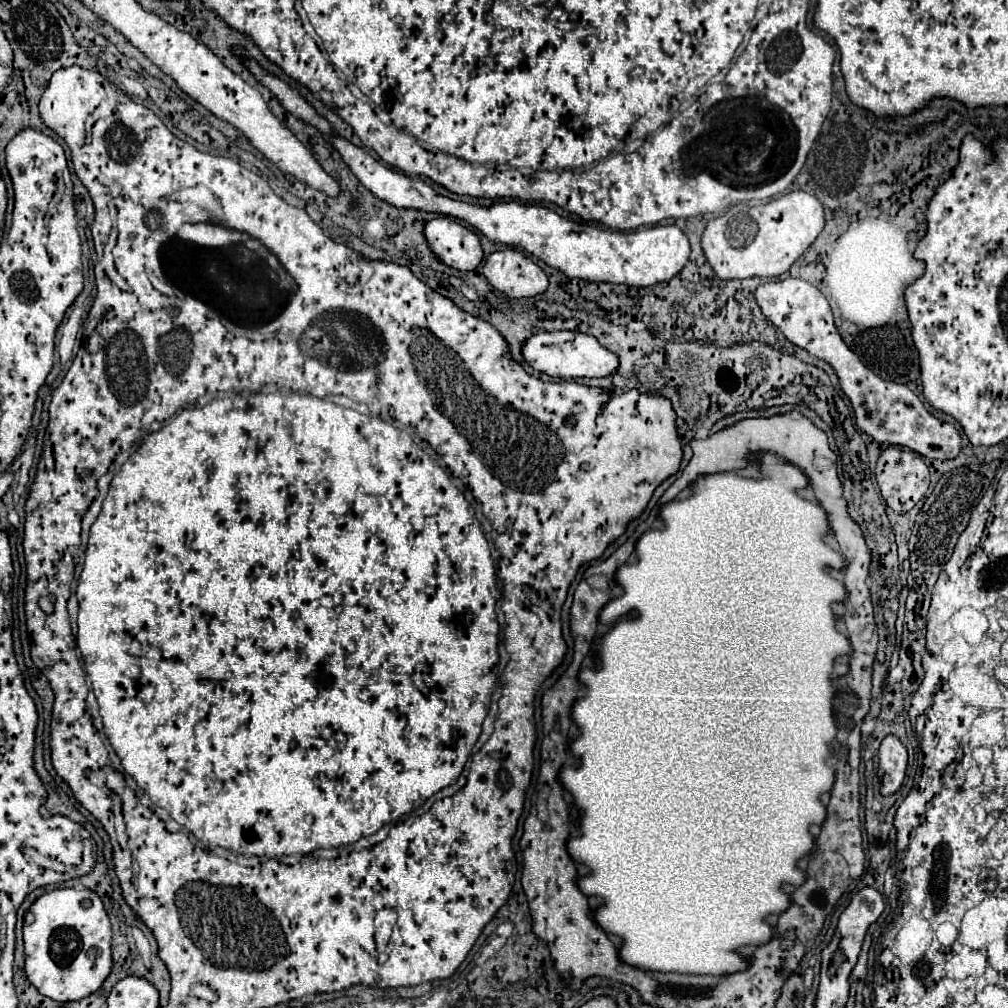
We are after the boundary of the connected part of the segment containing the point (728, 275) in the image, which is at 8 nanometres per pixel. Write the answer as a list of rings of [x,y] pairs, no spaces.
[[[791,191],[765,205],[735,205],[725,215],[711,219],[703,231],[701,247],[719,279],[773,279],[789,271],[793,261],[801,257],[821,233],[823,225],[821,201],[811,193]]]

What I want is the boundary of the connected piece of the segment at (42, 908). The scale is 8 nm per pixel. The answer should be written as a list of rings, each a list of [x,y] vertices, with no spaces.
[[[61,887],[43,893],[31,907],[33,923],[23,925],[25,973],[37,991],[55,1001],[79,1001],[95,993],[111,973],[111,923],[101,897],[91,889]]]

